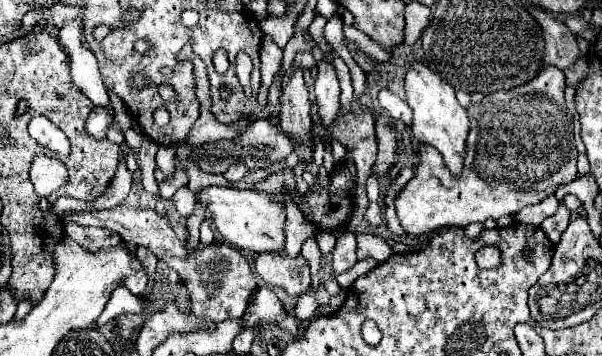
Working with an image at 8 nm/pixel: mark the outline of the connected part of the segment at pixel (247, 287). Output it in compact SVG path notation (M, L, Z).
M120 204L110 210L92 210L92 212L74 212L62 216L62 222L76 222L80 226L104 226L112 232L120 234L124 240L134 242L136 246L150 248L158 260L162 260L168 268L176 270L178 276L184 280L188 294L190 294L190 310L198 316L206 316L214 322L224 320L240 320L252 292L256 290L256 276L250 270L248 260L244 254L226 244L226 242L212 242L202 244L198 242L192 252L188 252L186 242L182 242L176 232L170 228L166 218L162 218L154 210L134 210L128 204Z

